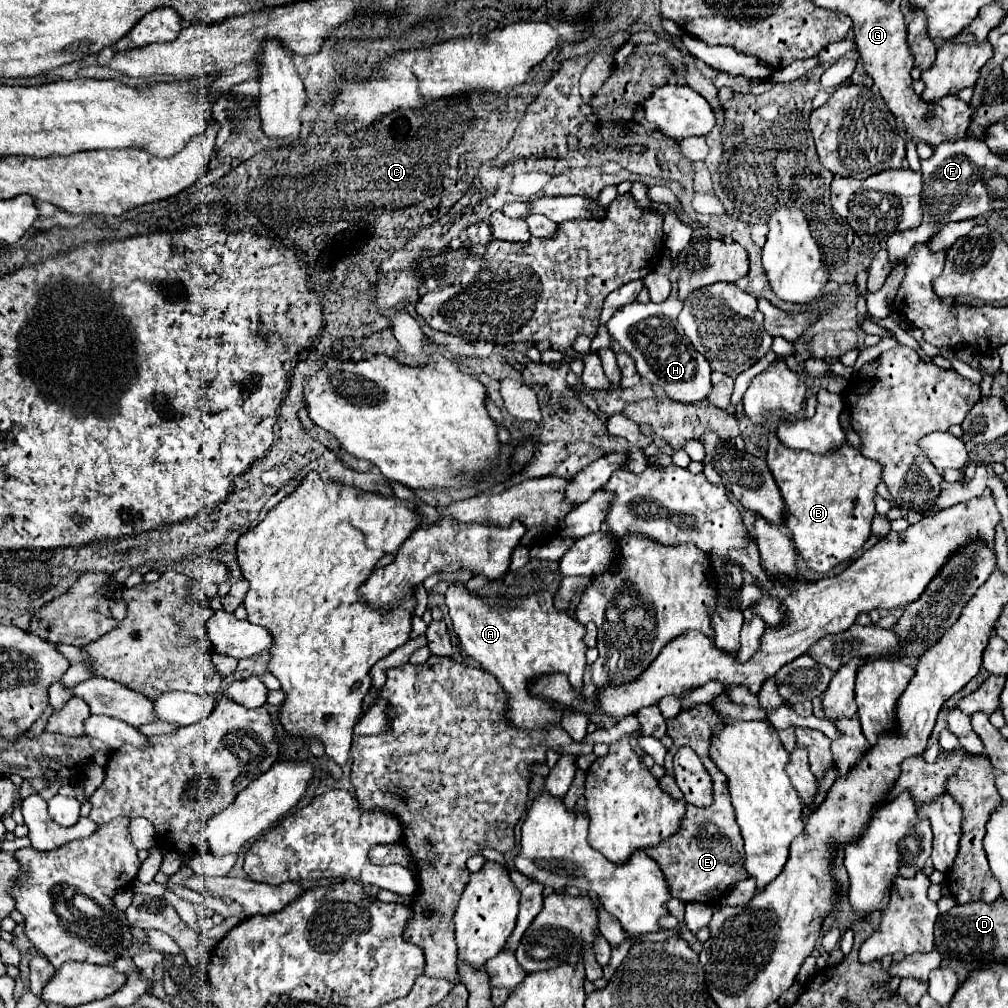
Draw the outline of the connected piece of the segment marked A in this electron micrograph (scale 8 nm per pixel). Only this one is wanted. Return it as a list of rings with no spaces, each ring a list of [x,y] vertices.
[[[450,585],[446,591],[446,605],[450,609],[450,619],[454,631],[460,637],[462,647],[470,657],[474,657],[484,671],[492,673],[500,687],[504,689],[508,703],[502,717],[520,731],[544,731],[560,723],[570,715],[568,707],[546,701],[544,697],[532,695],[534,679],[564,673],[572,689],[580,695],[584,685],[586,669],[586,645],[582,641],[586,629],[582,623],[572,619],[564,611],[556,611],[552,605],[552,595],[540,591],[524,597],[514,609],[496,609],[484,605],[478,597],[470,595],[464,585]]]

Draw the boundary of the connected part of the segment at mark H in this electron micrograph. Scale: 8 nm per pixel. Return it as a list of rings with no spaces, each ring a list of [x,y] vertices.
[[[670,273],[672,293],[664,303],[640,303],[632,301],[624,305],[608,323],[608,331],[612,339],[624,347],[624,351],[634,359],[636,369],[642,379],[652,385],[664,389],[670,399],[684,401],[684,403],[698,403],[710,393],[710,365],[702,353],[692,349],[688,337],[684,337],[684,329],[680,329],[678,315],[683,308],[683,303],[676,297],[676,281],[678,273]]]

